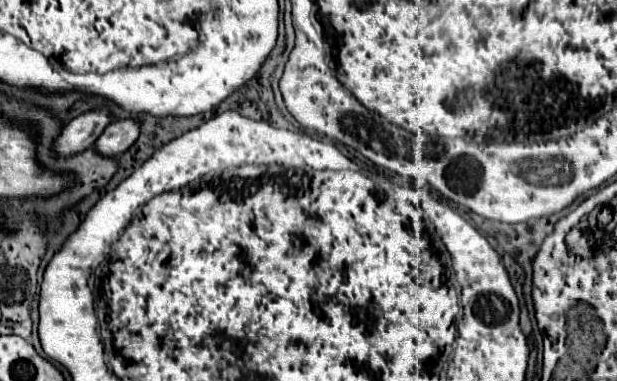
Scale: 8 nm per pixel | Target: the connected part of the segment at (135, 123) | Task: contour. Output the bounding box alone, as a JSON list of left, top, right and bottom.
[96,118,140,156]

